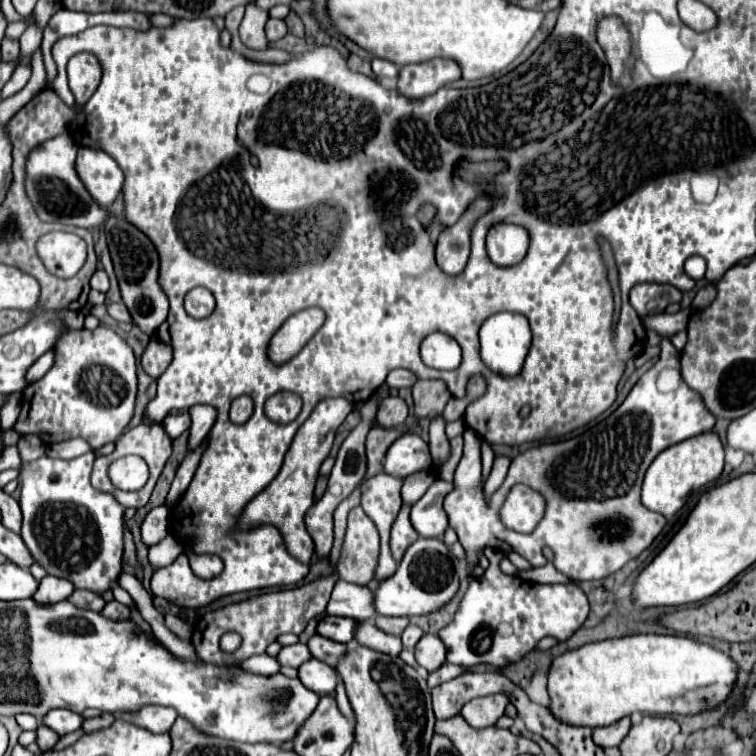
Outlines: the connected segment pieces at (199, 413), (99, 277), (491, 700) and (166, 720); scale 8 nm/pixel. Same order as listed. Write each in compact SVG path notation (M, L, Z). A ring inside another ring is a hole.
M201 404L201 406L191 406L189 408L189 416L191 416L191 436L189 436L189 450L197 448L201 444L201 440L209 434L209 430L213 428L215 420L217 420L217 410L213 406Z
M97 270L97 272L93 274L93 278L91 278L91 288L101 290L101 292L107 292L107 290L109 290L109 278L107 278L107 274L105 274L103 270Z
M483 696L483 698L475 698L475 700L469 700L461 708L461 716L465 718L465 722L471 728L483 730L483 728L495 726L495 722L503 716L507 702L509 702L507 696Z
M145 708L145 712L137 712L135 716L123 716L123 720L135 722L141 728L147 728L153 734L165 734L175 722L173 708Z

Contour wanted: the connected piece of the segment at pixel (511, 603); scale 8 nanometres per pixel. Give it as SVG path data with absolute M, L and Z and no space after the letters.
M486 548L483 553L489 559L489 568L483 576L469 582L455 618L439 632L439 638L447 646L447 662L459 666L491 664L503 668L511 662L519 662L541 638L553 636L563 642L585 622L589 602L581 588L575 584L537 584L507 576L499 570L503 553L492 548Z

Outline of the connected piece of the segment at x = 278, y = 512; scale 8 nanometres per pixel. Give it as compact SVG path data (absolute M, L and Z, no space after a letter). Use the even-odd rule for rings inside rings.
M323 398L313 408L307 422L299 428L297 436L295 436L295 440L285 456L281 472L275 476L275 480L263 492L259 492L245 506L243 514L239 516L239 520L237 520L239 532L257 528L261 524L271 524L271 526L281 530L283 540L287 544L287 550L297 560L309 564L309 558L311 558L315 546L313 546L313 540L305 528L305 514L313 504L313 488L315 488L315 480L319 474L319 466L329 456L335 432L337 432L339 424L347 418L347 414L349 414L349 402L345 398Z

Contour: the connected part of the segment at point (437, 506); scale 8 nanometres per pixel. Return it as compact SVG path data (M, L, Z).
M435 480L419 502L411 508L411 524L421 538L441 538L449 526L447 514L443 510L443 500L451 492L454 484Z

